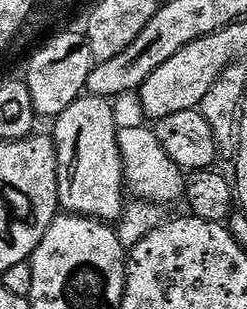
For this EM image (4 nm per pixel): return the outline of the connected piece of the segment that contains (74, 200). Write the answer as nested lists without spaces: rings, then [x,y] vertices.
[[[80,96],[54,119],[55,151],[59,157],[59,204],[66,213],[83,214],[108,224],[118,223],[125,209],[125,181],[121,148],[118,147],[120,127],[115,124],[115,110],[110,101],[96,96]]]

